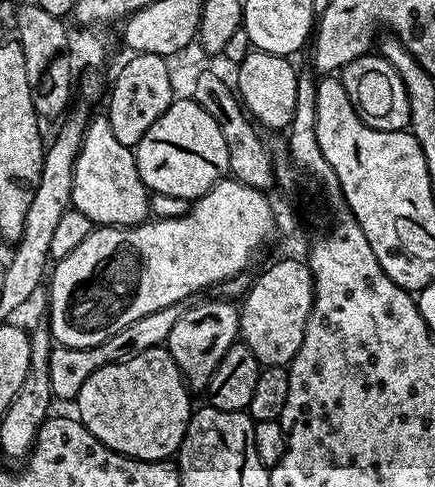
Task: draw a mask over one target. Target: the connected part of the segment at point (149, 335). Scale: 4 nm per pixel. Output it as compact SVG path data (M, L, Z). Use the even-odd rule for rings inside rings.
M177 307L167 309L155 309L155 313L147 313L147 317L139 317L139 321L131 321L119 333L107 337L99 345L90 347L63 347L54 346L49 362L49 377L51 379L51 389L58 400L76 400L81 393L81 386L99 369L103 369L112 363L119 363L122 359L130 359L133 355L143 353L152 347L160 347L168 344L169 334L175 325L179 311Z

